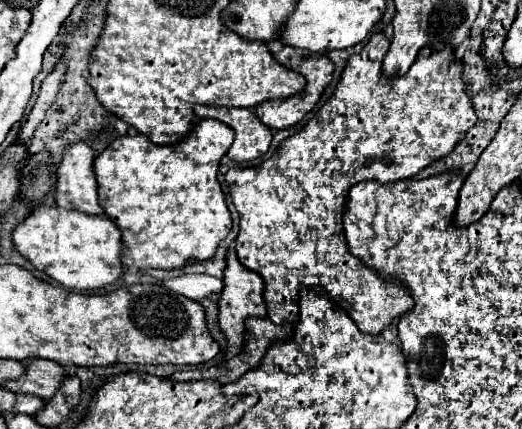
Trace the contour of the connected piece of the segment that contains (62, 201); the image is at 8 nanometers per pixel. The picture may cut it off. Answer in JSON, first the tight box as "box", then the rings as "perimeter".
{"box":[54,142,104,214],"perimeter":[[[74,142],[64,150],[62,162],[58,164],[56,170],[56,194],[54,194],[56,204],[60,208],[78,210],[86,214],[104,212],[96,196],[96,176],[92,168],[94,156],[96,152],[84,142]]]}

